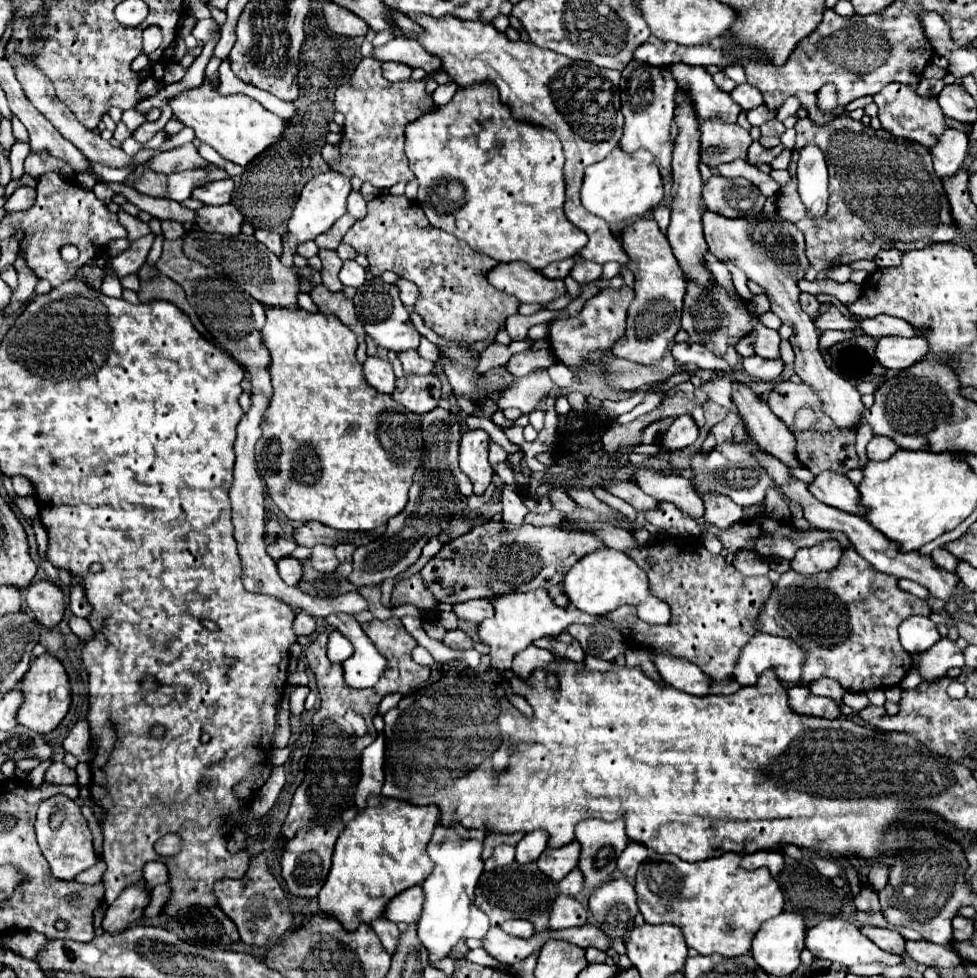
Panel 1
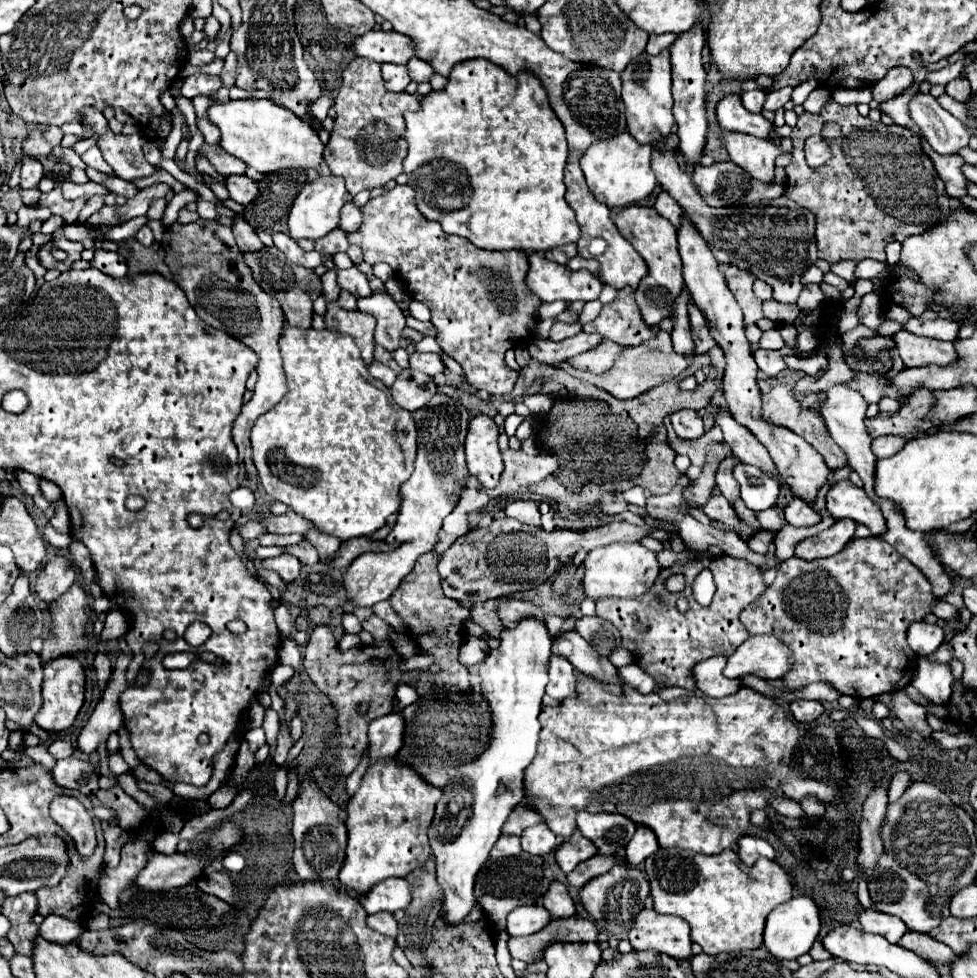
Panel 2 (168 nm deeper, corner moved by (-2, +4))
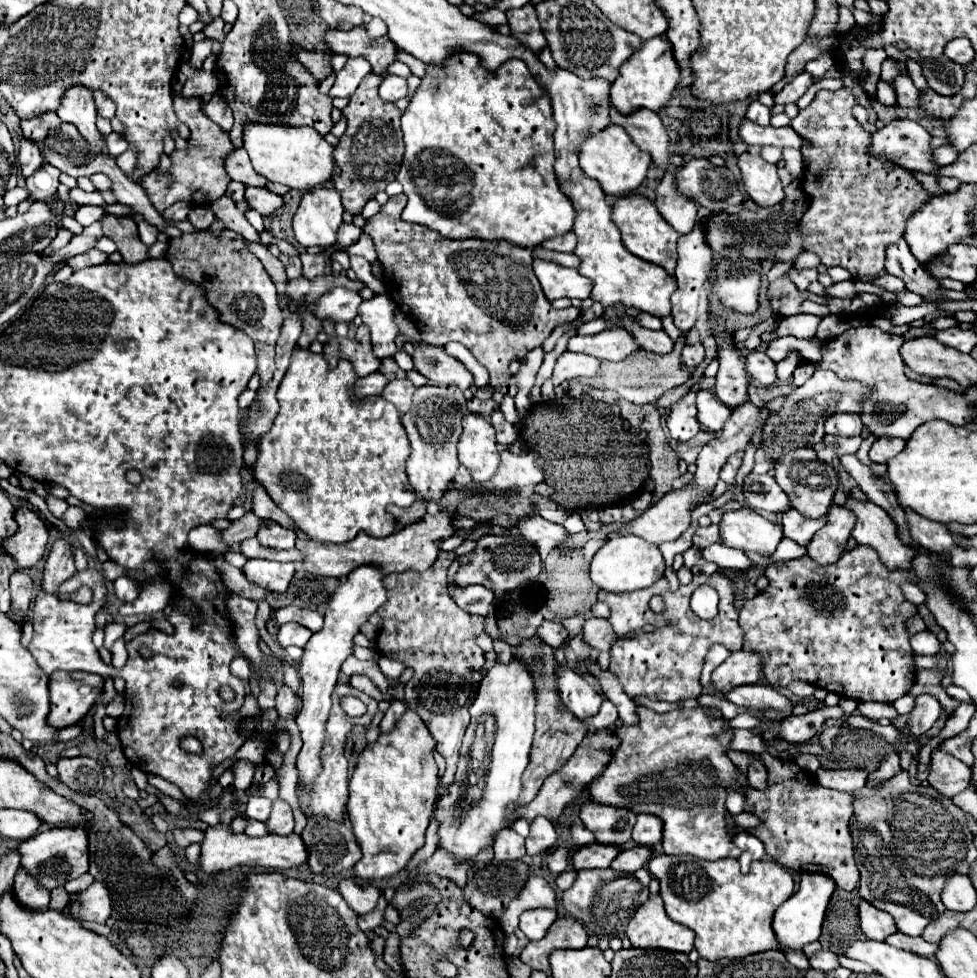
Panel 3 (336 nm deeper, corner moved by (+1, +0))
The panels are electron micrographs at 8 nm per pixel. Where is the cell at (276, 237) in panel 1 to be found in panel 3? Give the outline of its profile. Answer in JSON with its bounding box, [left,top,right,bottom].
[280,254,302,280]

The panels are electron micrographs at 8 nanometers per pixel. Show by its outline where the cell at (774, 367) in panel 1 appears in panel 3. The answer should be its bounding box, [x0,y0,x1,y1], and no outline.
[746,352,776,388]

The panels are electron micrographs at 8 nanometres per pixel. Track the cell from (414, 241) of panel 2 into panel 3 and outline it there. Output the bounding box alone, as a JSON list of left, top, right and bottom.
[364,194,580,398]

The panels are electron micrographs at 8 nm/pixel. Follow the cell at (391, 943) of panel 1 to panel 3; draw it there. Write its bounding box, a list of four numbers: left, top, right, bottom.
[358,896,388,930]

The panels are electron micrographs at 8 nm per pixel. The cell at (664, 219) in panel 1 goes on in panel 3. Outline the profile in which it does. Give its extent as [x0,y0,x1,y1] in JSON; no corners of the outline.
[654,174,698,234]

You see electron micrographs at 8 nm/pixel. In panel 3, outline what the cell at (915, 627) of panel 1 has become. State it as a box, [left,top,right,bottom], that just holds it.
[910,630,940,656]

